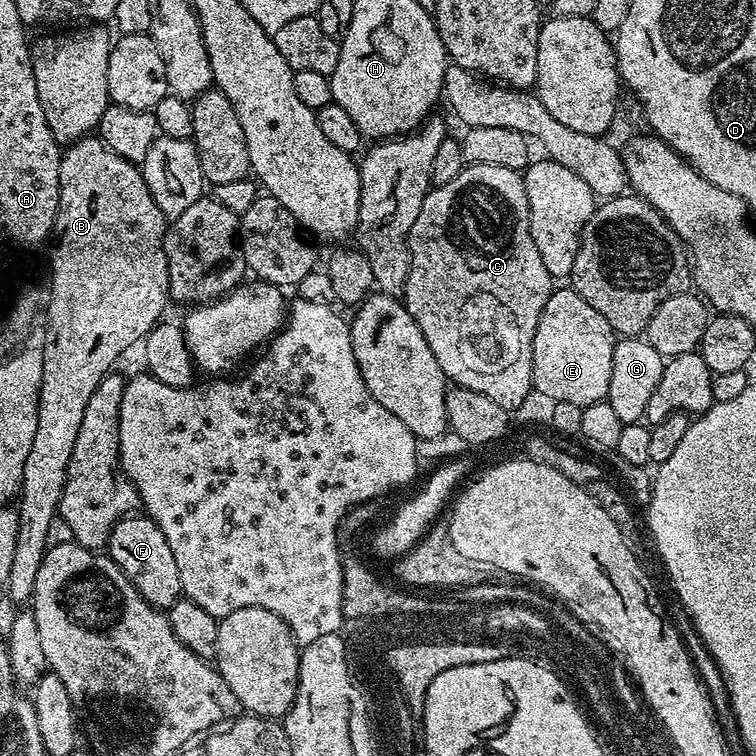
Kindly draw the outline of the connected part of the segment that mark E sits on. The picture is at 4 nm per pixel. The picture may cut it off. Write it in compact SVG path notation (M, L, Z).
M557 287L550 294L546 306L542 306L542 314L538 318L538 326L534 330L532 343L532 386L538 393L549 396L549 401L574 402L579 408L605 399L610 390L610 370L614 362L614 346L618 336L612 331L610 322L582 298L575 288Z

